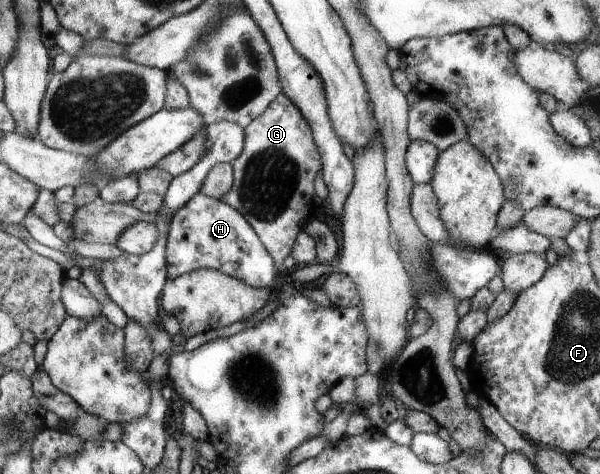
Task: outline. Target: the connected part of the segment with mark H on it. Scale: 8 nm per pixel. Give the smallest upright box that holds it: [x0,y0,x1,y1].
[167,191,278,287]

